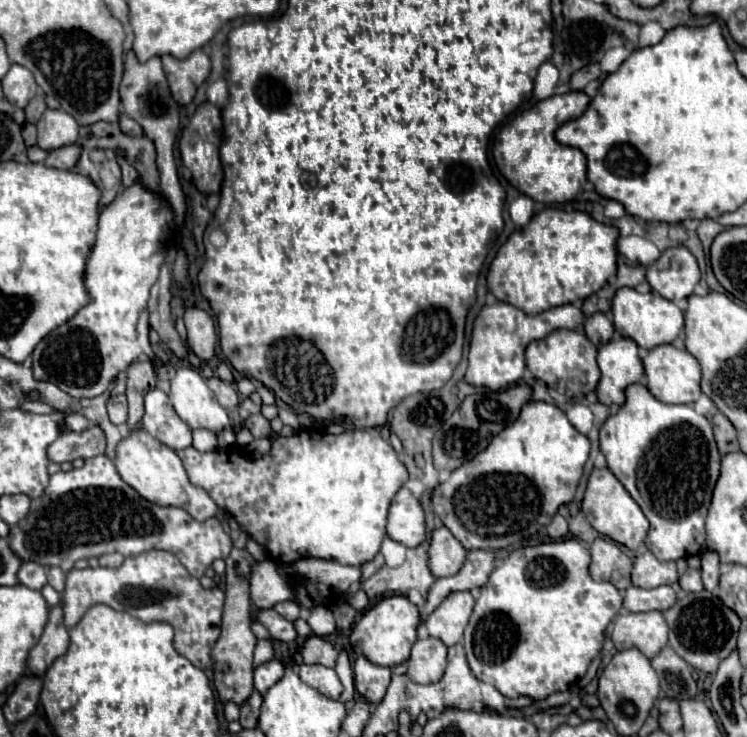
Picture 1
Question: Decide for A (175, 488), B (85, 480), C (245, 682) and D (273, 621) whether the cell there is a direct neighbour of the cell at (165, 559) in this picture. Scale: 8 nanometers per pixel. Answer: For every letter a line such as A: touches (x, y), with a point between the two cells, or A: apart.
A: apart
B: touches (170, 553)
C: touches (220, 627)
D: apart

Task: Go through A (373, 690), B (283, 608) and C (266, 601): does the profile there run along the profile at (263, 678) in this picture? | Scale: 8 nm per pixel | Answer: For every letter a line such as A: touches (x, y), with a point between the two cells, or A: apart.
A: apart
B: apart
C: apart

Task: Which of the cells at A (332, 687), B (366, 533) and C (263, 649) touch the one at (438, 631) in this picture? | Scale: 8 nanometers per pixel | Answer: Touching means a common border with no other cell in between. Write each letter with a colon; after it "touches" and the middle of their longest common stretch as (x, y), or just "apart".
A: apart
B: apart
C: apart

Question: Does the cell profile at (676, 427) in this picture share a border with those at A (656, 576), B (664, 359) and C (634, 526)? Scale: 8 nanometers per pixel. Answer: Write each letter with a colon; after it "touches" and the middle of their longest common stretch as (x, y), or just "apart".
A: touches (659, 559)
B: touches (660, 400)
C: touches (632, 499)

